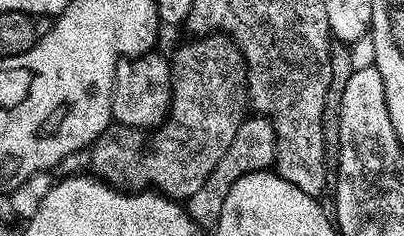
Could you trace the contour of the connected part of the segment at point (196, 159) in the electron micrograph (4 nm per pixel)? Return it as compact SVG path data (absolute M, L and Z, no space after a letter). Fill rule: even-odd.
M214 31L185 41L171 56L169 70L173 76L173 90L169 113L160 125L141 129L137 125L110 124L93 142L90 153L91 169L107 185L122 191L156 191L178 203L188 202L207 175L215 171L215 163L223 159L235 131L239 131L247 116L247 69L245 56L232 37Z

